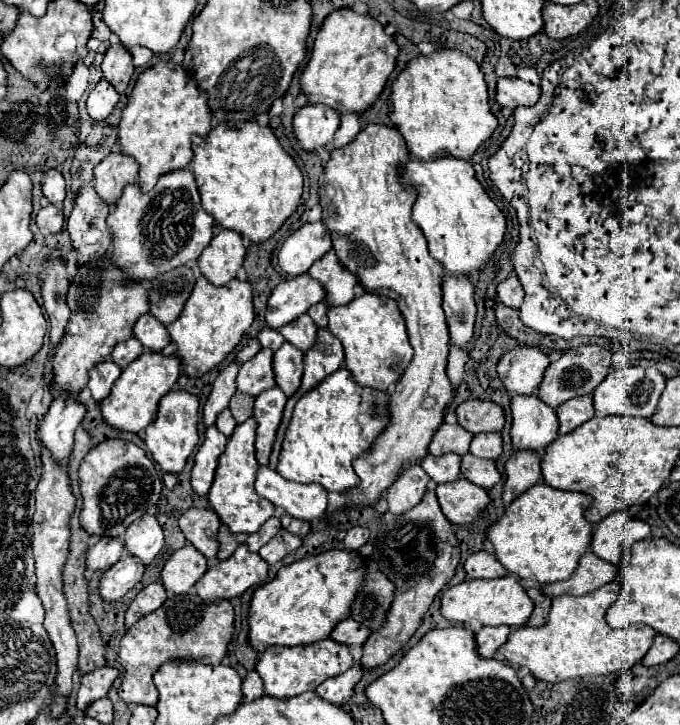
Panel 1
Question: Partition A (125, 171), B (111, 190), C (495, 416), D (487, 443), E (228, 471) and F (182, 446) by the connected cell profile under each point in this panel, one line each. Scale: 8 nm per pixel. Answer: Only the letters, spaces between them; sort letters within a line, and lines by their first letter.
A B
C
D
E
F

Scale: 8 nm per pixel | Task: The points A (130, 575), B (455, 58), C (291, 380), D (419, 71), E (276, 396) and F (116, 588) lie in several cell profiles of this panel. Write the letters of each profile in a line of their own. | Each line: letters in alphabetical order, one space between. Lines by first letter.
A F
B D
C
E

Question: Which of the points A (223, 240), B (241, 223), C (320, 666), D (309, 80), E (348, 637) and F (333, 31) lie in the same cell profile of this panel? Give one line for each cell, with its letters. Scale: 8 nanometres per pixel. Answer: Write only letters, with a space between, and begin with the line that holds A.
A
B
C
D F
E

